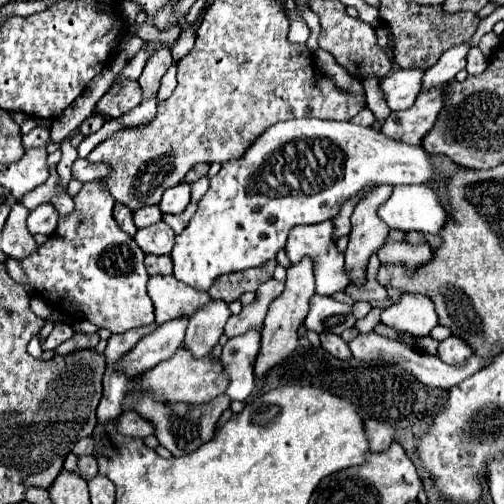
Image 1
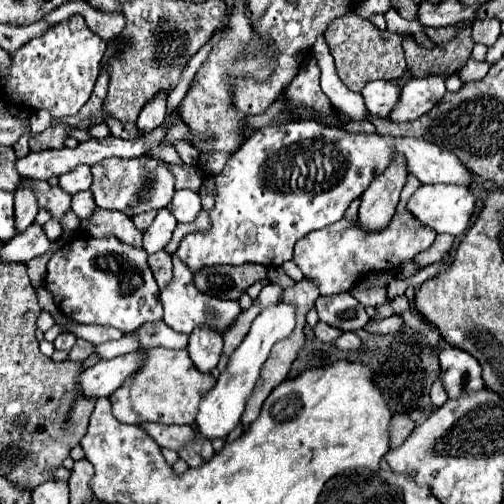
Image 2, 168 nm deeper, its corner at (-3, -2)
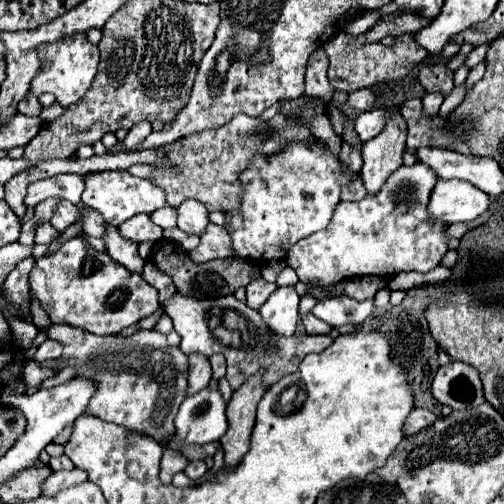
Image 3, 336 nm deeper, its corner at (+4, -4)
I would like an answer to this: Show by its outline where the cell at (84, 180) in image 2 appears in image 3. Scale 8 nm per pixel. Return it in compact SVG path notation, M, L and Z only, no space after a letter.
M60 174L60 176L52 176L40 182L34 182L28 188L26 194L26 206L36 206L42 200L48 198L62 198L68 200L72 204L80 202L80 196L84 192L84 178L78 174Z

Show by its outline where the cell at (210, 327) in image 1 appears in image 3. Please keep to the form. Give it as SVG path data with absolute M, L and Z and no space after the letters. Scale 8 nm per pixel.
M190 354L190 370L188 370L188 394L196 394L202 388L208 386L210 378L212 378L212 370L210 370L210 360L204 358L202 354Z

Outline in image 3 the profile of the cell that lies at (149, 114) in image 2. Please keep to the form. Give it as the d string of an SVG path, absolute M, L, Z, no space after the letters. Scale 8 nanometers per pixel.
M138 122L136 126L132 126L132 128L128 130L128 136L124 138L124 148L126 148L126 150L134 150L150 132L152 132L150 122Z

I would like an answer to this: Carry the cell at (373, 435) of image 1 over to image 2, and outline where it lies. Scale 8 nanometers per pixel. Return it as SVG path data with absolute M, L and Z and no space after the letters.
M397 414L391 420L391 448L397 448L415 430L415 422L407 414Z

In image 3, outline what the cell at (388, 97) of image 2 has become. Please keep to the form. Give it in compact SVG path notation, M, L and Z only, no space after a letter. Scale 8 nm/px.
M370 88L356 90L356 92L352 92L352 94L348 96L348 106L350 106L350 108L356 108L356 110L362 110L362 112L374 108L376 102L378 102L378 98L376 98L376 94L374 94Z

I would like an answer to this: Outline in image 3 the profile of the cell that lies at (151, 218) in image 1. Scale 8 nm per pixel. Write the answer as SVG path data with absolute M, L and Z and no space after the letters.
M136 214L134 218L122 222L118 226L120 234L128 240L134 242L144 242L144 240L160 240L162 238L162 228L156 226L148 214Z

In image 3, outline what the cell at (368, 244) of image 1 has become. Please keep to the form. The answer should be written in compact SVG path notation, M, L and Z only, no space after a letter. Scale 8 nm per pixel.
M400 114L388 118L386 128L362 146L364 166L360 170L364 188L368 194L378 194L380 186L400 168L402 154L406 150L406 122Z

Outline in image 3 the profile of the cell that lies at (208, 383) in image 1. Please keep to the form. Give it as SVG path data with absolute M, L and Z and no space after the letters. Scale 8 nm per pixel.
M50 324L46 334L64 344L62 358L68 360L68 366L78 366L78 376L96 380L98 390L92 396L86 414L116 422L132 432L148 434L158 442L174 432L174 416L188 390L188 358L180 348L168 346L164 334L142 330L128 338L96 336L66 324Z

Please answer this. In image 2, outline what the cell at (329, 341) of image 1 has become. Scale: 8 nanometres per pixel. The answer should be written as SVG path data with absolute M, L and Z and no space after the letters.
M317 322L317 326L313 328L315 330L315 336L321 340L321 342L327 342L327 344L331 344L337 336L341 336L341 330L339 328L333 328L333 326L329 326L329 324L325 324L325 322Z

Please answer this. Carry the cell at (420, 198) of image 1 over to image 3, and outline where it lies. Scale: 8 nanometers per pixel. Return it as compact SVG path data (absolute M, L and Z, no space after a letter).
M438 180L430 200L428 216L432 222L456 224L476 220L488 210L488 194L464 180Z

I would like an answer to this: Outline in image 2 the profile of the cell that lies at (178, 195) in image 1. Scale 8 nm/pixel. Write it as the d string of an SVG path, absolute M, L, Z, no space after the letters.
M177 190L173 202L169 204L169 210L179 222L193 222L201 212L201 198L193 190Z

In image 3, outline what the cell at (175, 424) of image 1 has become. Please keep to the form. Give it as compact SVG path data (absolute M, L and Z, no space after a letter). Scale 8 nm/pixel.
M192 460L192 462L188 462L188 466L184 468L184 474L188 476L188 478L192 478L192 480L198 480L198 478L202 478L204 474L206 474L206 464L202 462L202 460Z

